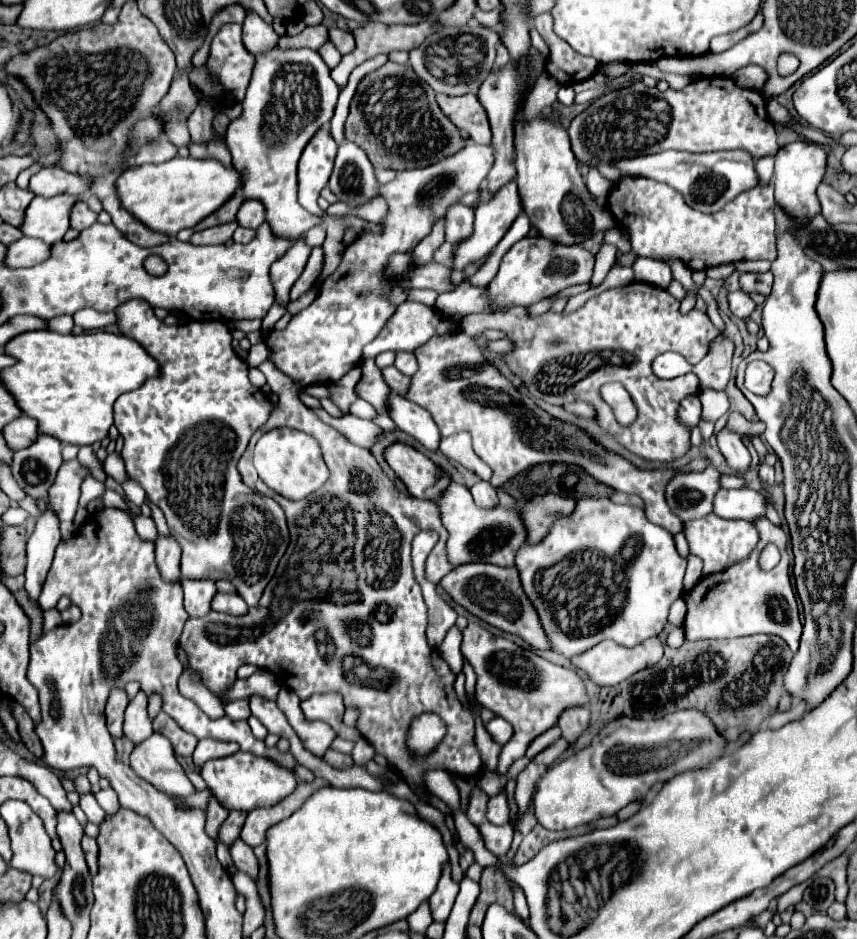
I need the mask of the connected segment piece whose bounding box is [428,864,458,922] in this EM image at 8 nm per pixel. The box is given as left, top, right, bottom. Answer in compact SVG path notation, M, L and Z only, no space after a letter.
M448 864L442 870L442 878L438 882L436 892L428 900L434 922L446 922L446 918L448 918L448 914L452 910L452 904L456 900L456 894L458 894L458 882L454 882L450 878L450 864Z

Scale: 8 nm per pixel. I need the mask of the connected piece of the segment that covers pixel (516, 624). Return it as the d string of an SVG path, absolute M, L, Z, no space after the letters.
M462 564L456 566L450 574L446 574L438 586L444 588L456 604L460 604L486 624L504 630L508 634L518 634L534 648L548 650L544 630L540 628L536 610L522 592L516 568L500 568L494 564Z

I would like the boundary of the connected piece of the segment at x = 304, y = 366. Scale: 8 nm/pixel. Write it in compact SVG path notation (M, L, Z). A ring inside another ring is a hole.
M468 140L464 150L458 150L452 158L442 158L426 168L402 170L392 182L382 184L380 194L388 202L388 216L382 220L384 232L380 236L362 234L346 246L338 270L324 280L318 298L308 308L294 314L284 330L272 330L268 334L266 344L272 350L270 360L300 386L338 382L360 362L362 348L378 336L396 310L382 296L382 288L388 284L388 280L382 278L388 256L392 252L412 252L430 232L434 220L444 216L452 202L458 202L466 192L480 190L490 168L492 144L480 146Z

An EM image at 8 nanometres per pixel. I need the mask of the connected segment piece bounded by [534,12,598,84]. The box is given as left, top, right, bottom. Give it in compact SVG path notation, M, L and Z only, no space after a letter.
M544 12L534 18L534 26L550 48L546 58L546 72L560 84L576 84L596 74L598 62L590 56L582 56L568 42L556 36L552 30L552 14Z

